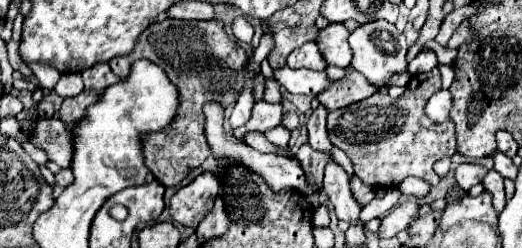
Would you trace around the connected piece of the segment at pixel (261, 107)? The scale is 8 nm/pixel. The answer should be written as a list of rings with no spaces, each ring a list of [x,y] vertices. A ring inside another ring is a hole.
[[[258,101],[258,103],[252,107],[252,117],[248,119],[248,123],[246,123],[244,127],[240,127],[240,129],[234,129],[234,135],[236,135],[238,139],[242,139],[242,137],[244,137],[244,129],[264,133],[264,131],[268,131],[268,129],[280,125],[280,123],[282,123],[282,117],[284,117],[282,105],[272,105],[272,103],[268,103],[268,101]]]

